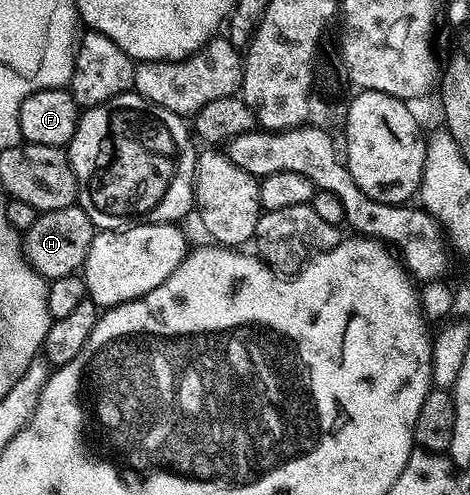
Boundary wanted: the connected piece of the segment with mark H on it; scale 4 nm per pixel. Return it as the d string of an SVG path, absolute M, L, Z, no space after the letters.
M80 206L44 211L24 232L22 250L30 267L43 279L49 281L56 277L75 274L85 264L95 234L94 222Z

